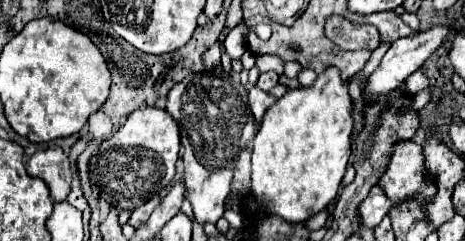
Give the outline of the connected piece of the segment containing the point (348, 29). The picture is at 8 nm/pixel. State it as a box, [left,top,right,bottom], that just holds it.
[324,17,380,51]

